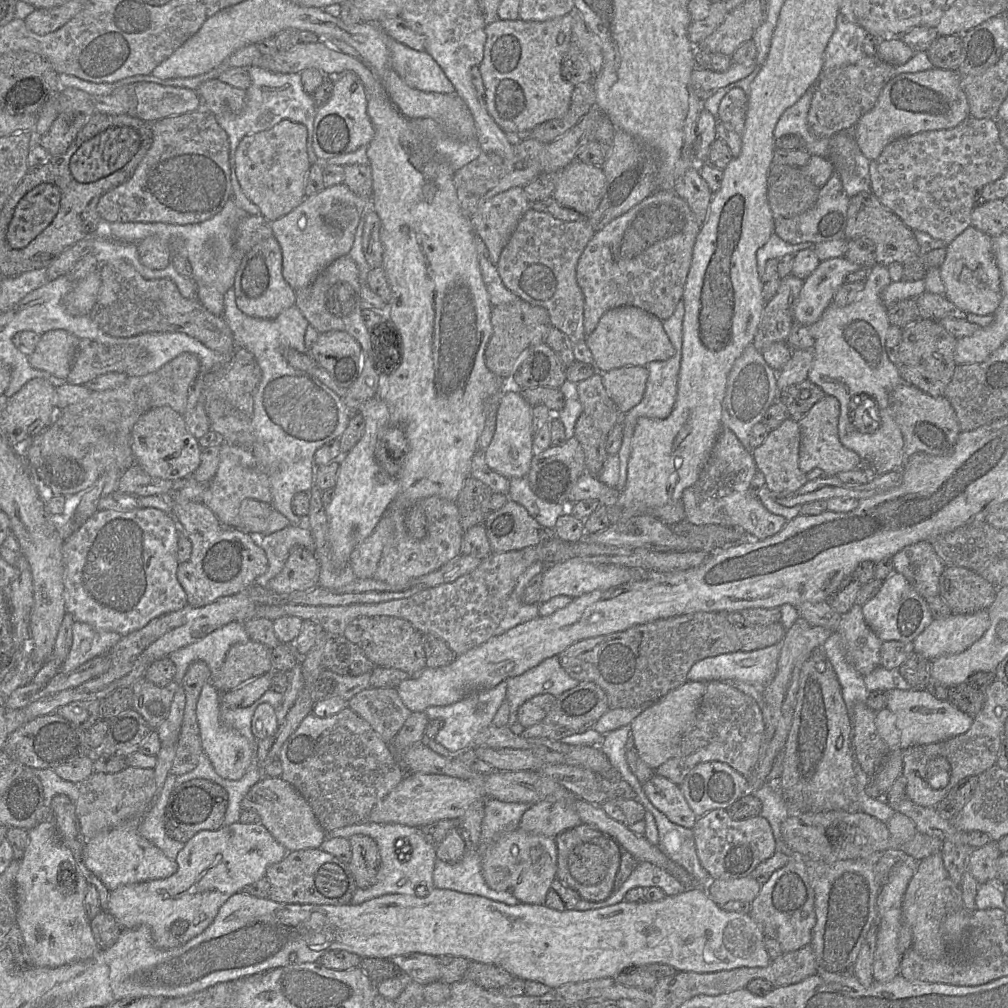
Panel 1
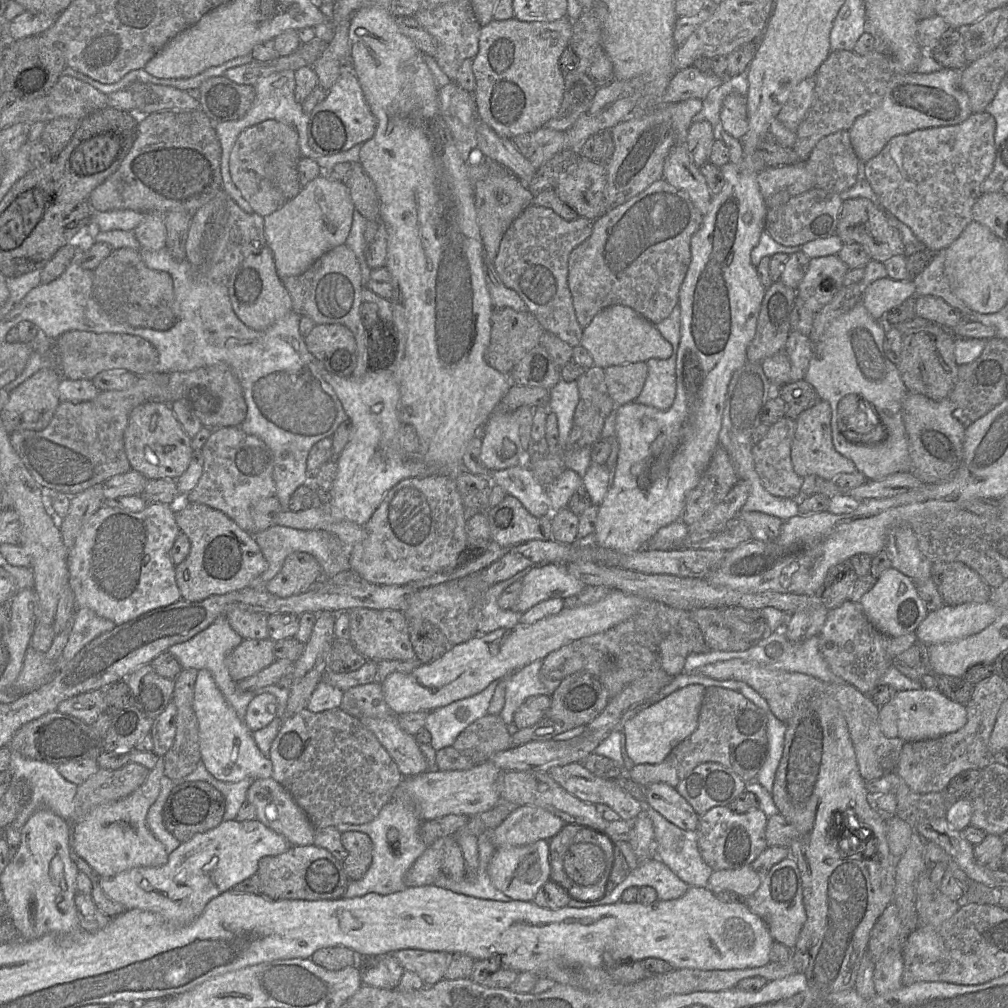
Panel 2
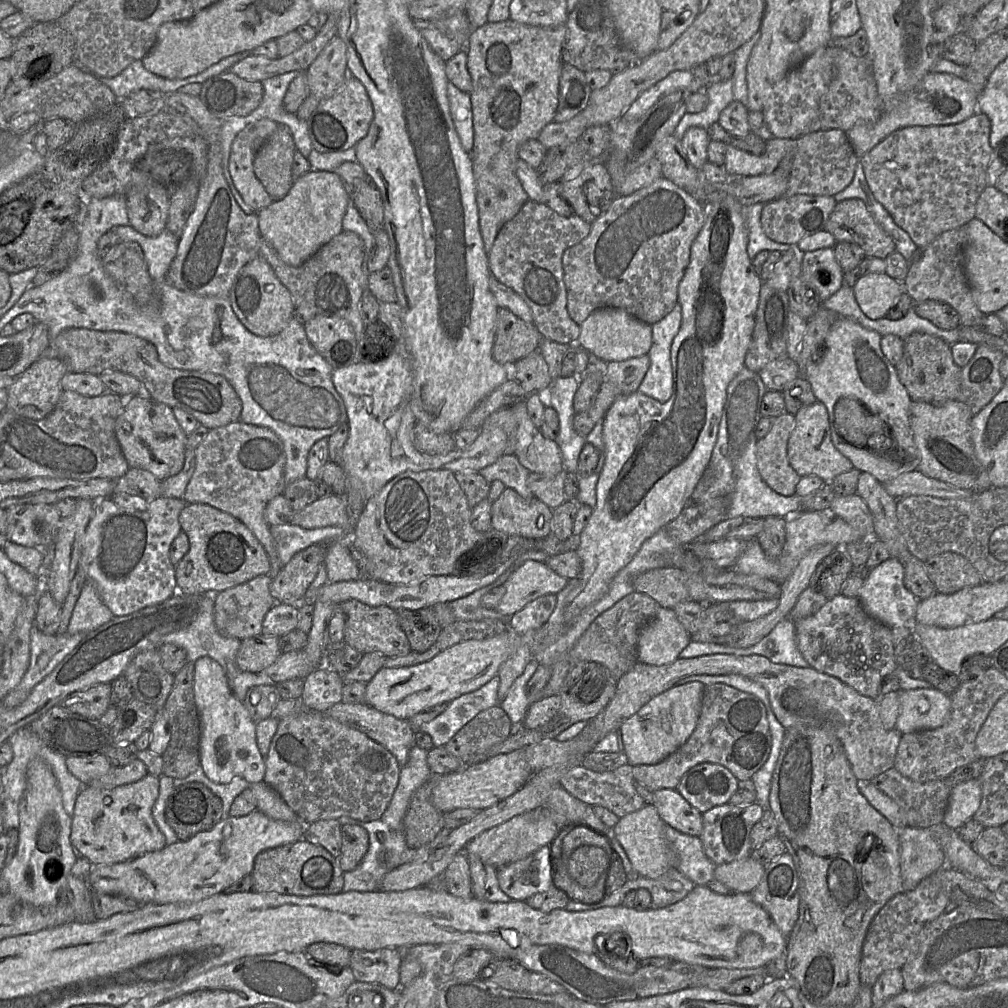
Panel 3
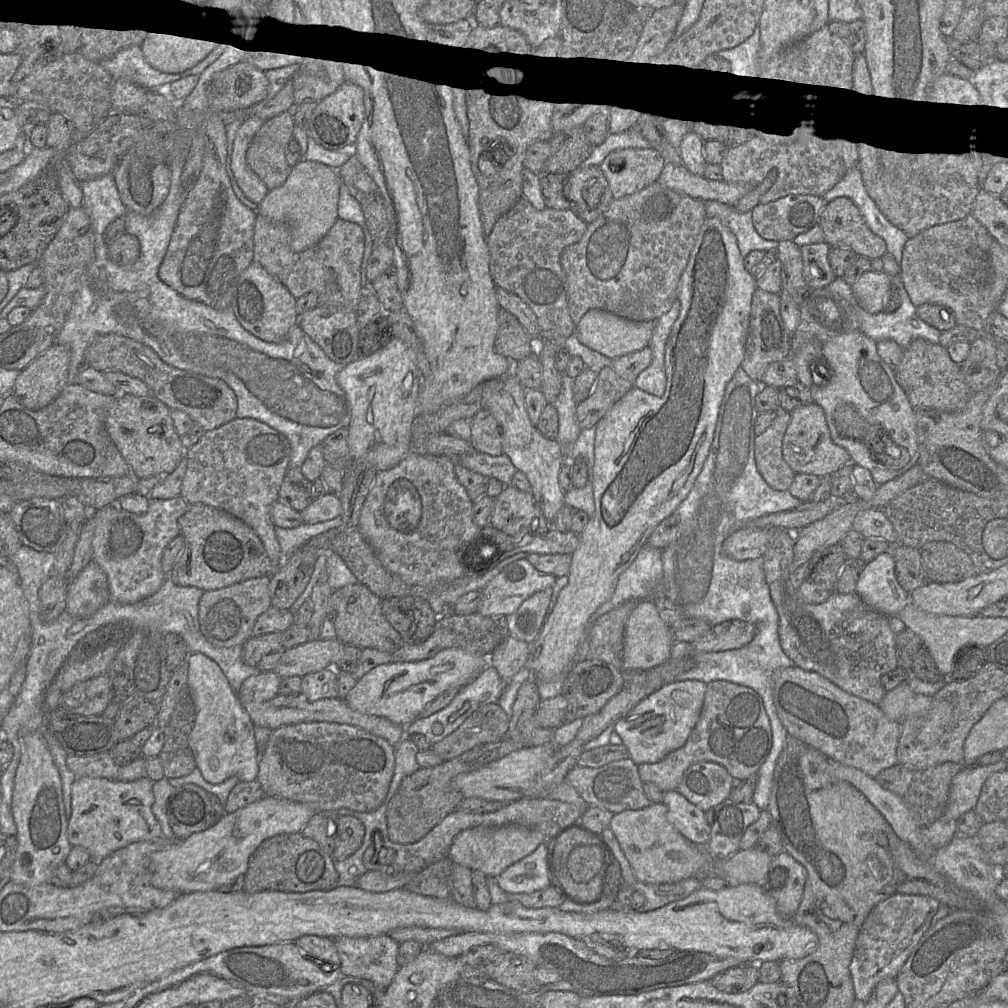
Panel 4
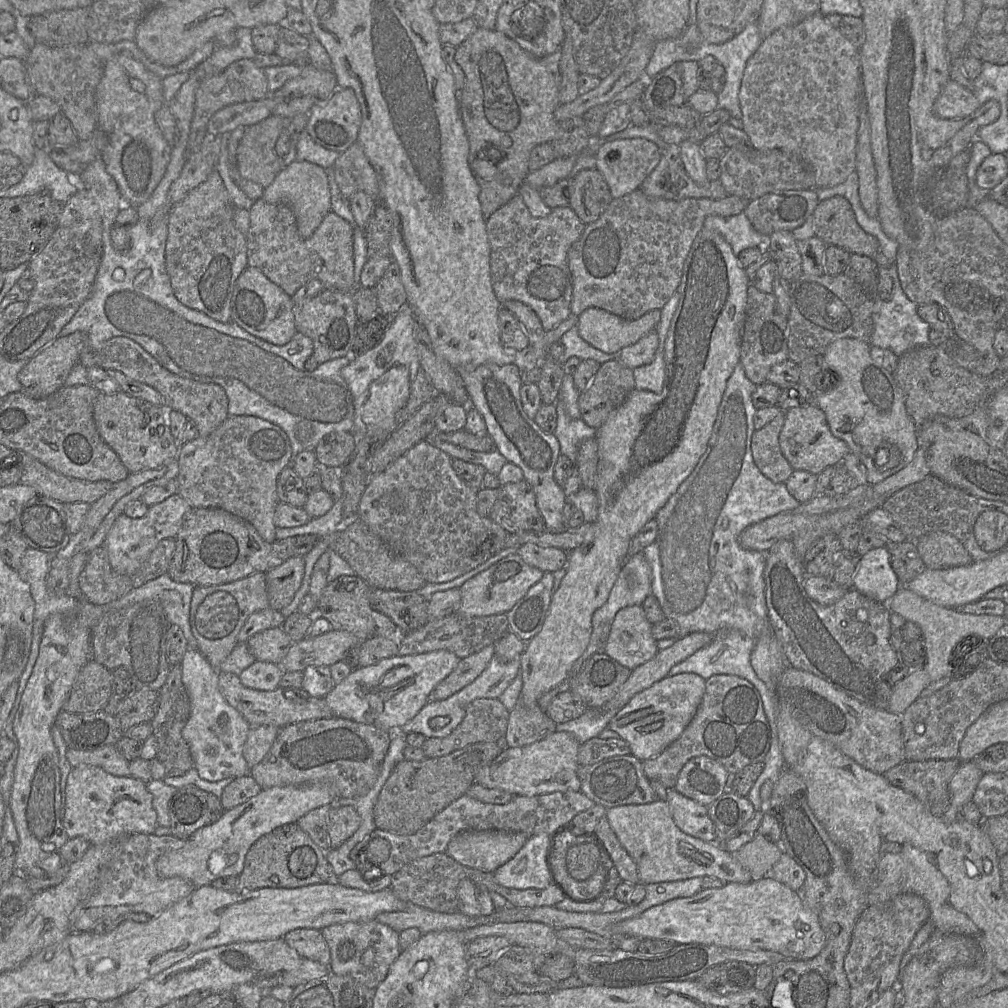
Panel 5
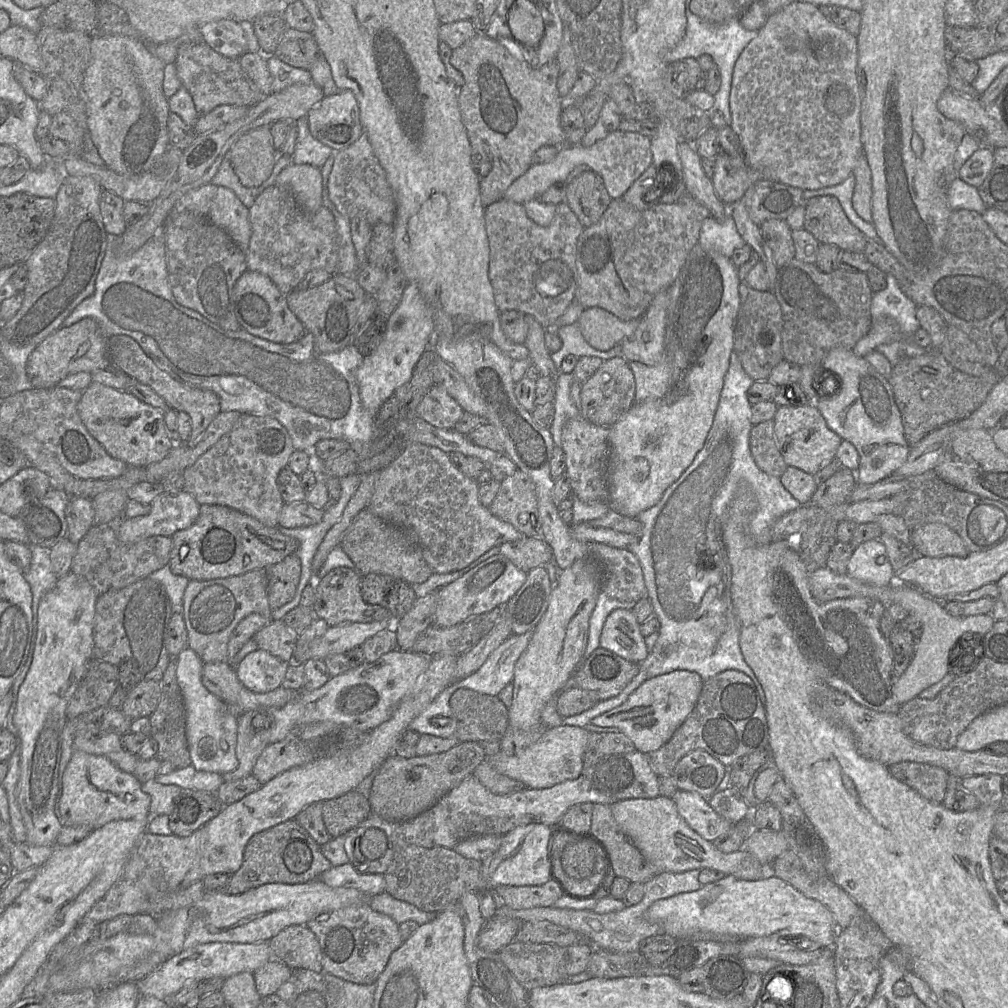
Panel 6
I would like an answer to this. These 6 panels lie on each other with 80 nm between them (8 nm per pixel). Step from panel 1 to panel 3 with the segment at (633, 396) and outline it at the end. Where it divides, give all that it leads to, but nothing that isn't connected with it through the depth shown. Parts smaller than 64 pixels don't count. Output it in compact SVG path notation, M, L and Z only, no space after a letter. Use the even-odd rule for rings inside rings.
M648 354L624 361L612 361L605 365L605 376L617 388L620 395L638 391L650 367Z

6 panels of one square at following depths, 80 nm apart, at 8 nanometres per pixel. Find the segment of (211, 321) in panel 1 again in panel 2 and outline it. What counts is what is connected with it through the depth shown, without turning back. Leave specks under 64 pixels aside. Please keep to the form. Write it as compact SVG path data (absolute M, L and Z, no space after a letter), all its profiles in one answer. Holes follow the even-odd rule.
M130 248L112 250L94 270L93 296L108 315L133 327L165 331L172 328L178 320L171 276L166 272L148 268L139 252Z

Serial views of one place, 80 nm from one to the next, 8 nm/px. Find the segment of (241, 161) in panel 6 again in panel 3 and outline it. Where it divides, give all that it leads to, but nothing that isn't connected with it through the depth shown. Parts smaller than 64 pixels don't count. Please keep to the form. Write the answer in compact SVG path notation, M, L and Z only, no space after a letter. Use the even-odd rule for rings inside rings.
M278 124L255 156L254 173L273 201L283 199L292 187L295 150L290 129L284 124Z

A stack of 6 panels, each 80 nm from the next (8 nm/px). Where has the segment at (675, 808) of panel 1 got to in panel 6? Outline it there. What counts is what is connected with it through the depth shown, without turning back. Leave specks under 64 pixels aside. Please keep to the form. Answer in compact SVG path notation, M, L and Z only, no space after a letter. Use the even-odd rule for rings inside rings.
M677 790L672 799L688 826L707 841L714 841L734 826L713 810L708 799L695 791Z

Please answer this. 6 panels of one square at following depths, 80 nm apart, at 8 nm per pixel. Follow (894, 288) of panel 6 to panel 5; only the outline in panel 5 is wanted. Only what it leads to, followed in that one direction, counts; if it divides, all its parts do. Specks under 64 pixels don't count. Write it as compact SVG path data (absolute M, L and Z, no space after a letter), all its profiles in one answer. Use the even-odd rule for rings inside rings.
M896 265L888 267L888 273L892 278L892 292L887 300L876 298L872 309L873 331L870 336L871 346L890 348L898 355L904 354L906 349L914 349L920 346L931 345L929 341L930 325L917 314L918 304L911 301L903 291Z

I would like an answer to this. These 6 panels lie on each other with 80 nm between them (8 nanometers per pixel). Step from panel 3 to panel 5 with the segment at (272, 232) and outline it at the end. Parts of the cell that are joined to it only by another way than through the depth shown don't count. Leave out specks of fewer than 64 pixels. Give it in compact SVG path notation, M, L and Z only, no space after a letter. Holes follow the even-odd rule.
M293 161L284 167L266 188L262 198L270 204L287 204L293 211L299 235L310 238L331 211L331 195L324 168L307 161Z

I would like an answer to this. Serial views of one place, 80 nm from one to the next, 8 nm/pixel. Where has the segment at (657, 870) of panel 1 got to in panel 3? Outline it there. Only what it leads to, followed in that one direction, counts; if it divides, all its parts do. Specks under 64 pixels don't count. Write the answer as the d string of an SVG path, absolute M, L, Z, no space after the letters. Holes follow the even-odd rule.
M671 867L657 879L639 876L635 880L627 880L610 896L605 896L600 902L601 908L619 906L627 892L644 888L652 896L650 908L660 909L681 901L695 886L690 879Z

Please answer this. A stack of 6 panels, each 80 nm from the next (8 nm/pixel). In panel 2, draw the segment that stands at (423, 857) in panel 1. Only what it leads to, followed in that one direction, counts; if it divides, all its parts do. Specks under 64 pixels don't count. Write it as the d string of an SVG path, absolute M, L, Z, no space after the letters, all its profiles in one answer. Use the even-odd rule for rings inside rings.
M397 786L390 801L371 822L338 825L337 829L341 834L348 831L363 832L370 837L373 844L372 862L368 871L362 879L349 881L344 897L354 898L370 893L388 895L405 890L407 887L403 880L406 872L428 848L421 836L422 822L412 798L407 791L400 791ZM391 829L398 831L398 839L395 843L390 843L388 840L387 834Z

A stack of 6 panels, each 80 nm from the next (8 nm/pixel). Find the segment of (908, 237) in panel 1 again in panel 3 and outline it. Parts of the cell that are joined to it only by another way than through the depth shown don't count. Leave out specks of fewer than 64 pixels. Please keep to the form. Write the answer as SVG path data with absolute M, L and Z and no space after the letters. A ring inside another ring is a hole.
M859 198L837 202L825 231L831 233L837 242L856 243L868 258L885 259L896 251L892 237L876 222Z

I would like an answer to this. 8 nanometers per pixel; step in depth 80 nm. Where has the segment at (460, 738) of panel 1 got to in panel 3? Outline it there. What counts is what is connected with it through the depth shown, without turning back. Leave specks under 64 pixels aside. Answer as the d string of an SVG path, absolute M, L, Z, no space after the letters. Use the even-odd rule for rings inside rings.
M496 675L481 688L452 700L441 714L422 724L417 731L429 734L434 747L444 747L477 714L499 705L499 683L500 678Z

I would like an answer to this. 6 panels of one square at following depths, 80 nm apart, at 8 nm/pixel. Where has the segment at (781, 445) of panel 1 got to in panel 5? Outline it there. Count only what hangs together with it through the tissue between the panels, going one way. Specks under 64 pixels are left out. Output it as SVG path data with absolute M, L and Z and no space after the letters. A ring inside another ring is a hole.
M782 411L763 428L755 430L751 441L754 463L763 475L775 483L785 483L794 471L779 445L784 422L785 412Z

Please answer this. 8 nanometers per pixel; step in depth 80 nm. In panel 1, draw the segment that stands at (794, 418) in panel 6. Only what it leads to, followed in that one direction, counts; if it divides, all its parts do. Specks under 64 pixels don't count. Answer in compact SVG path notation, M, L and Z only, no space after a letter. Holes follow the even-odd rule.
M826 395L798 421L800 427L799 468L803 473L807 474L818 468L828 476L837 477L839 473L863 468L860 456L840 442L838 436L839 414L840 403L837 398Z

